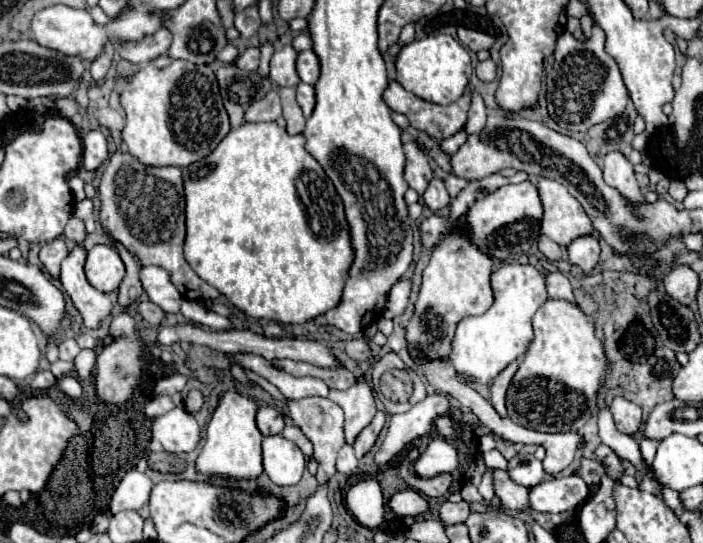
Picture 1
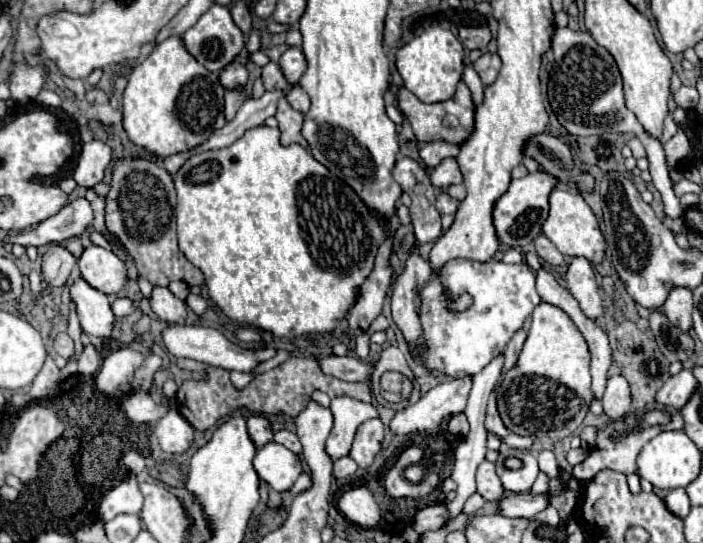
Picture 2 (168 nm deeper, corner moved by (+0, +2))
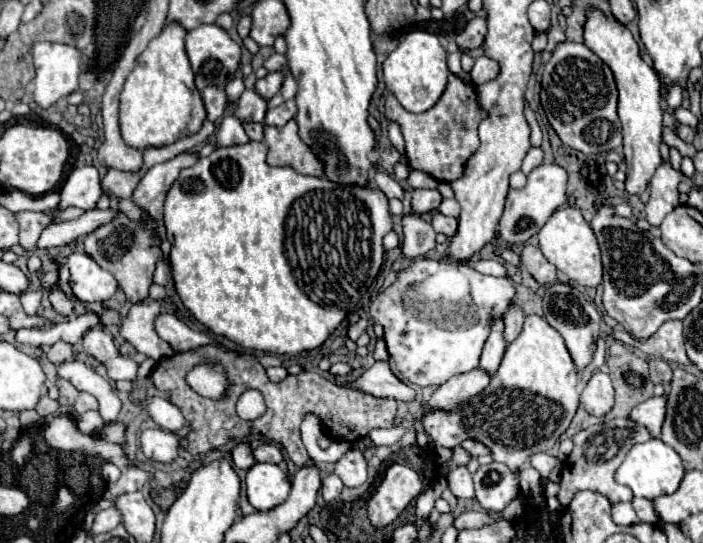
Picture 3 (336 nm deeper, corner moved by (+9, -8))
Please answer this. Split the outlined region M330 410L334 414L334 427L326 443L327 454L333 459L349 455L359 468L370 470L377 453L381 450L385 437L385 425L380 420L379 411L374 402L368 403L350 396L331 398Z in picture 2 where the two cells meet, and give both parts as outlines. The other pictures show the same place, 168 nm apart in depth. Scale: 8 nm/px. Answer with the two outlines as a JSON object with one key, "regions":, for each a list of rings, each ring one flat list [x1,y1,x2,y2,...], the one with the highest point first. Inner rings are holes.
{"regions":[[[350,396,331,398,330,410,334,414,334,427,326,443,327,454,333,459,349,455,358,427,376,417,379,411,374,402,368,403]],[[380,417,366,420,358,427,349,456,356,461,360,469,372,468,374,459,381,450,384,437,385,425]]]}

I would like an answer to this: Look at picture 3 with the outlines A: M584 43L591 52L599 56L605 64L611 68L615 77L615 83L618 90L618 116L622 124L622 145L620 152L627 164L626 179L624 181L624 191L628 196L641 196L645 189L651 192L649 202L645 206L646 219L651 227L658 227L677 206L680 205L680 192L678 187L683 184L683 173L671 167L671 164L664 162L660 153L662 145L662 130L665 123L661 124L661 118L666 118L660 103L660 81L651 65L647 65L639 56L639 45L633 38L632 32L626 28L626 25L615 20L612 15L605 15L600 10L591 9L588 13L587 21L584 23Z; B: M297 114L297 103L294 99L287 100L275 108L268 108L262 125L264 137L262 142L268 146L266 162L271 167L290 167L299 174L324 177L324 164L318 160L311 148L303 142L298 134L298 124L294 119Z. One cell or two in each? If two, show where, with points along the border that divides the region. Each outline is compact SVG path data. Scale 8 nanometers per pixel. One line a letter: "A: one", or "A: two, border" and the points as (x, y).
A: two, border (664, 163), (653, 173), (647, 185), (648, 188)
B: two, border (293, 119), (291, 118), (279, 126), (264, 126)

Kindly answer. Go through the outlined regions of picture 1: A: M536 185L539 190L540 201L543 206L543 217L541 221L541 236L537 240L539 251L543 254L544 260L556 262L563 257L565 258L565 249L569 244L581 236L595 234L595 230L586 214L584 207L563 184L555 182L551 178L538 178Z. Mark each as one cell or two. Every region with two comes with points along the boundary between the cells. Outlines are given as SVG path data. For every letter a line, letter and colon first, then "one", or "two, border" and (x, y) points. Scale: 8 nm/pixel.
A: two, border (541, 234), (544, 233), (565, 248)

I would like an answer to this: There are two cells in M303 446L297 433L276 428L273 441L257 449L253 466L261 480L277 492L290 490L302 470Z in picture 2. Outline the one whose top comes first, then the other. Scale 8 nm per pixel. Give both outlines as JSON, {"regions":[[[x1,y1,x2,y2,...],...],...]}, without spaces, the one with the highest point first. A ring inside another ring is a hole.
{"regions":[[[276,428,273,441,278,444,283,444,287,449,292,450,294,454,302,456,303,446,298,438,297,433,290,432,290,430,280,430]],[[270,441,257,449,253,466,261,480,277,492,290,490,302,470,302,456,294,454,283,444]]]}

